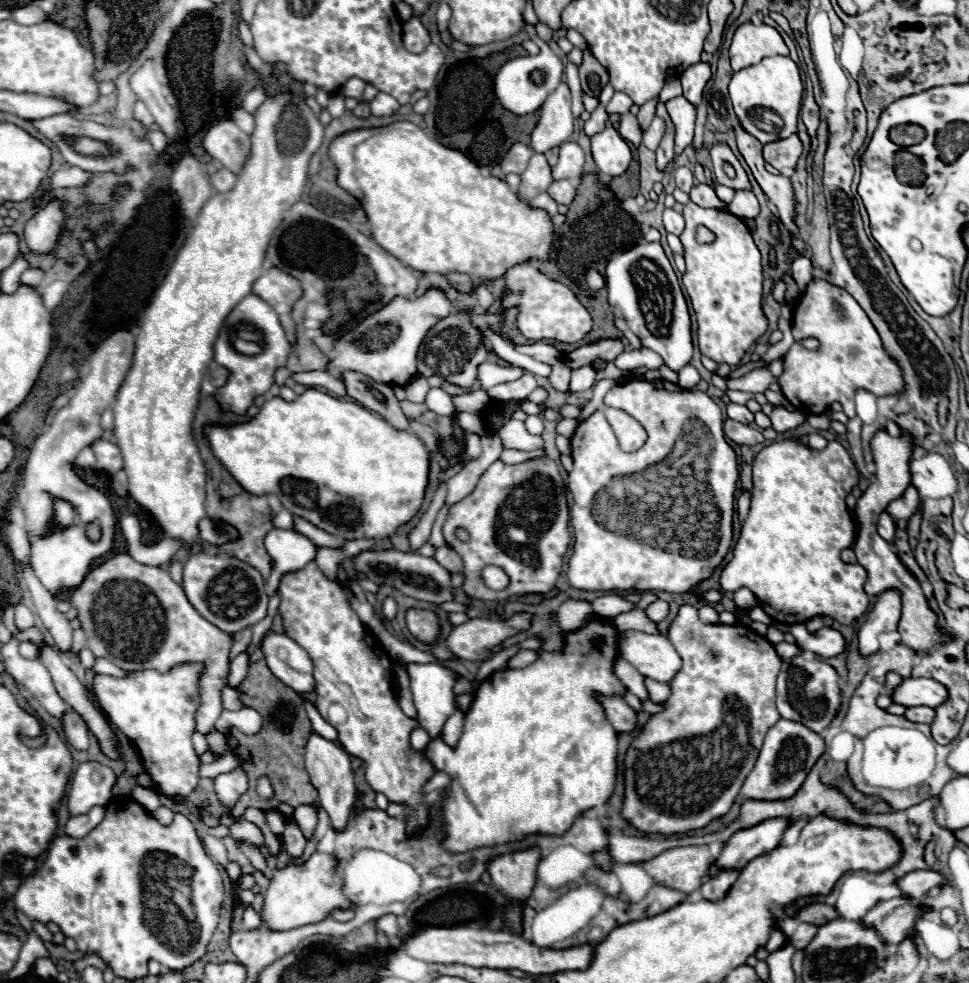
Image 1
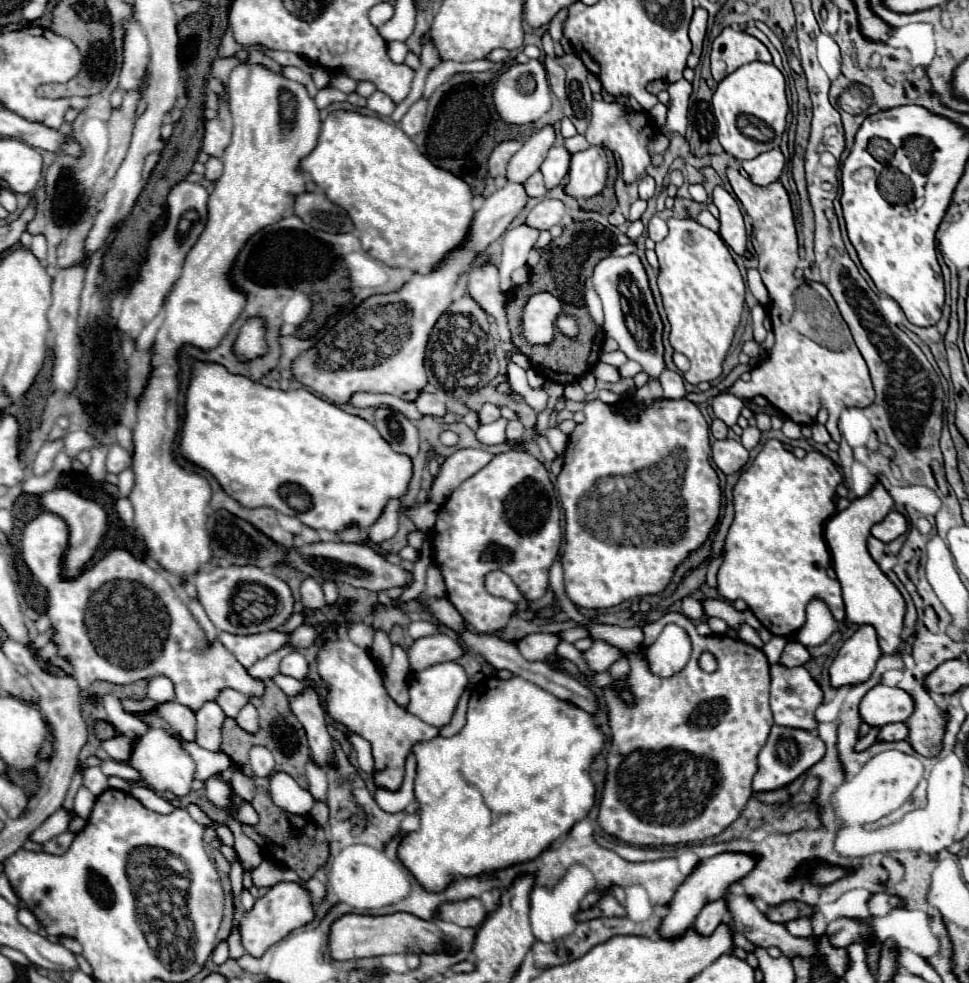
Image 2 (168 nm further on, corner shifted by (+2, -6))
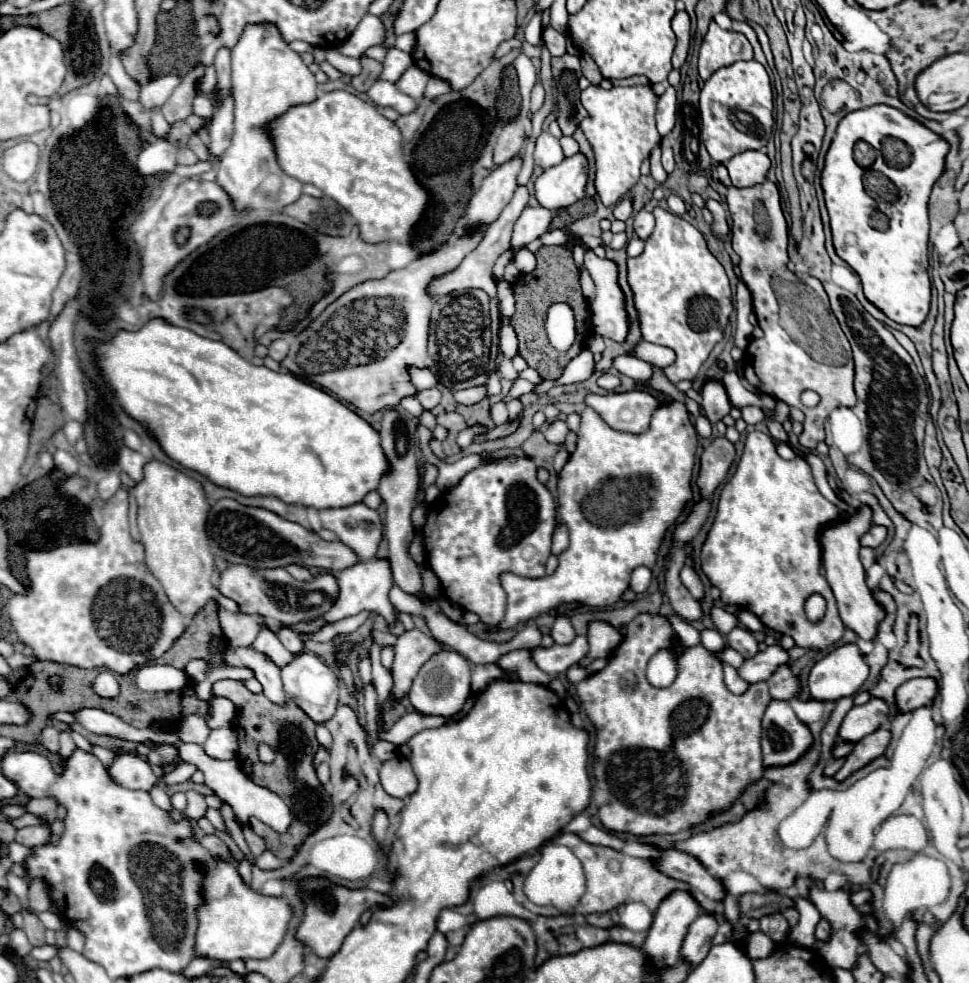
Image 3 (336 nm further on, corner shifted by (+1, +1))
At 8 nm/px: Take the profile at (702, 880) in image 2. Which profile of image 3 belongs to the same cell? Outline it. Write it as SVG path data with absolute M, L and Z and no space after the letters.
M675 889L675 891L671 891L671 895L667 895L667 899L663 899L659 909L655 911L653 925L651 925L647 941L643 945L643 951L647 953L647 957L651 959L653 965L675 965L675 963L679 963L681 945L683 945L683 939L687 935L687 929L699 915L701 915L699 901L685 889Z

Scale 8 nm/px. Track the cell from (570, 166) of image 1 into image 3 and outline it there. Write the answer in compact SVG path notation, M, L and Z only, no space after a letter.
M543 131L537 139L537 147L535 147L535 163L543 169L547 167L553 167L553 165L559 165L565 155L563 155L563 149L559 145L559 139L555 139L553 135L549 135L547 131Z

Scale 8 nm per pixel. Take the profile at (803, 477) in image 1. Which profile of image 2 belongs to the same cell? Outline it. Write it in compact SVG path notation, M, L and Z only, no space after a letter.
M766 440L764 446L762 446L762 450L758 452L758 456L754 458L754 462L740 474L740 478L738 478L738 482L736 482L736 486L734 486L734 492L732 492L732 496L734 496L734 522L732 522L728 534L726 534L726 540L724 540L724 560L722 560L722 566L720 566L718 572L716 572L716 578L718 578L718 594L720 594L724 600L728 600L728 602L734 602L734 600L738 600L738 598L744 600L744 602L748 604L748 608L752 610L752 614L756 614L756 618L764 624L764 628L766 628L770 634L774 634L774 636L784 636L784 638L788 638L788 636L796 634L796 632L802 628L804 620L806 620L806 604L808 604L812 598L822 598L822 600L828 604L832 616L834 616L837 621L844 619L842 592L840 592L838 580L828 578L828 574L826 574L826 570L828 570L828 566L830 566L830 552L826 550L826 542L822 542L824 524L836 514L836 506L834 506L832 500L834 500L836 486L838 486L840 482L842 482L842 476L840 476L838 468L834 466L834 462L830 462L828 458L824 458L820 452L810 450L802 460L798 460L792 452L784 450L782 442L778 442L778 440Z

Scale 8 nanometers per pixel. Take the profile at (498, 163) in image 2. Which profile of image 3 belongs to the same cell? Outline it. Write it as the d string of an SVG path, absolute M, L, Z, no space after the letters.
M519 121L507 123L501 129L497 143L495 143L495 149L493 149L495 165L501 165L501 163L509 161L513 155L517 155L519 149L523 147L523 143L525 143L525 131L523 131L521 123Z

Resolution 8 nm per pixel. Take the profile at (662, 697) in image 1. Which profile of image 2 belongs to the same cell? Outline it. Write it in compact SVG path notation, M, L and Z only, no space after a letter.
M620 658L620 660L616 660L612 666L610 666L610 676L614 678L614 680L624 680L626 678L626 674L630 672L630 666L628 666L628 658Z

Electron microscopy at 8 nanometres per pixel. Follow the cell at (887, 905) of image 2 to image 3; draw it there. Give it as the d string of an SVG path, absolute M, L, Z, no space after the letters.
M857 889L857 891L853 891L851 893L851 901L853 901L853 905L855 907L863 907L863 905L867 905L869 901L871 901L871 891L869 889Z

